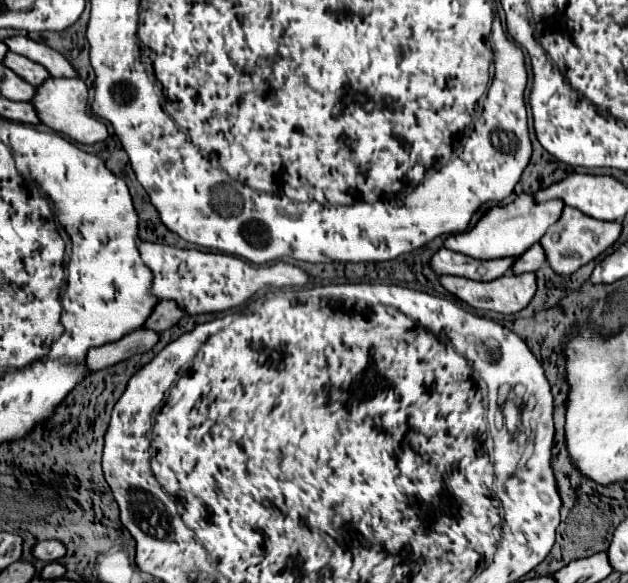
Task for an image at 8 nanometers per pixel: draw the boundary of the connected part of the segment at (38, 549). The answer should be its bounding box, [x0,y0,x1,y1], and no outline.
[31,540,65,562]

